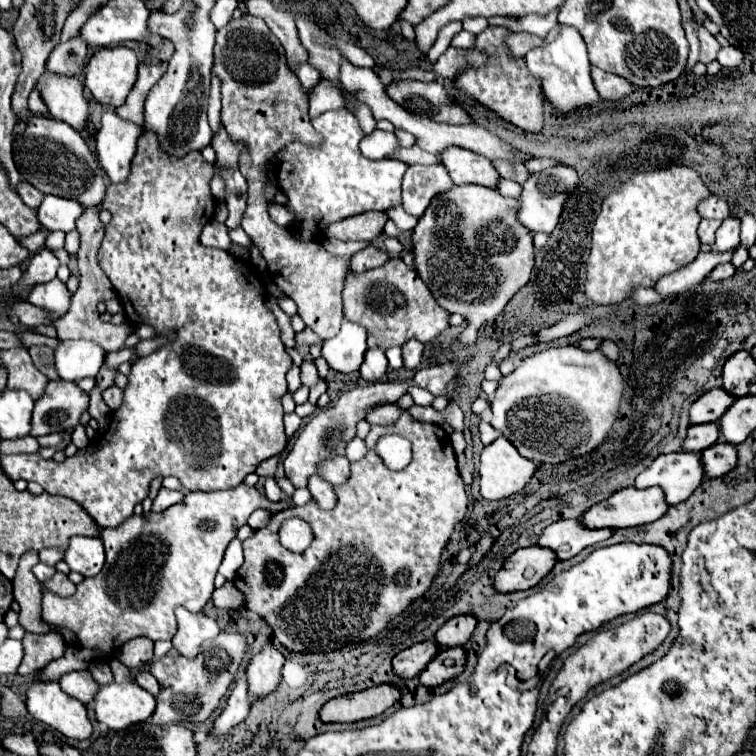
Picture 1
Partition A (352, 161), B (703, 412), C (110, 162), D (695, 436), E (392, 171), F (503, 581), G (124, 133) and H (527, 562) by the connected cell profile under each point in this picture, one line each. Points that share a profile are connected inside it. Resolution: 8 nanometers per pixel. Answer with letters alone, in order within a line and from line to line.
A E
B
C G
D
F H

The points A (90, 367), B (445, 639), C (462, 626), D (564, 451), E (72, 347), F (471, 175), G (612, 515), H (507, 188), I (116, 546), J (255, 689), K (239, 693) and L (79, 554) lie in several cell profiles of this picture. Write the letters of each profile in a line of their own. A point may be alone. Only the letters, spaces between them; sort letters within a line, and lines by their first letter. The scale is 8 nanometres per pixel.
A E
B C
D
F
G
H
I
J
K
L

